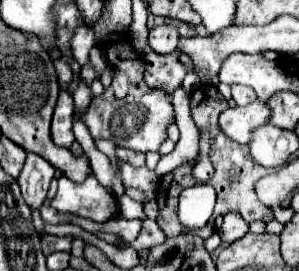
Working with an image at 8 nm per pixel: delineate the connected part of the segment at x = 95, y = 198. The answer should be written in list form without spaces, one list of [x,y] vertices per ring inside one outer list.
[[[88,174],[88,178],[82,184],[76,184],[70,178],[60,176],[58,192],[50,200],[50,206],[58,212],[70,212],[82,218],[90,218],[94,222],[106,222],[118,210],[118,202],[96,180],[94,174]]]

